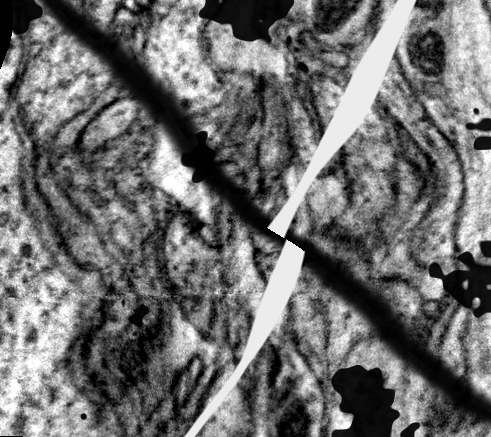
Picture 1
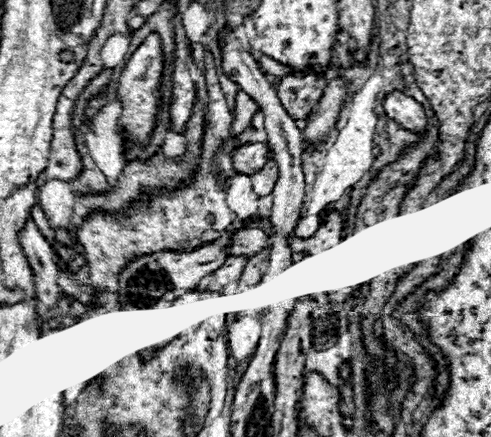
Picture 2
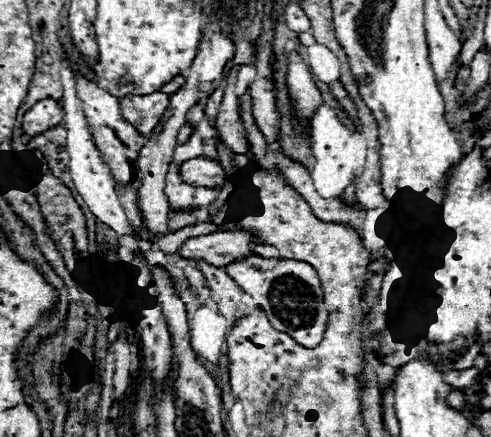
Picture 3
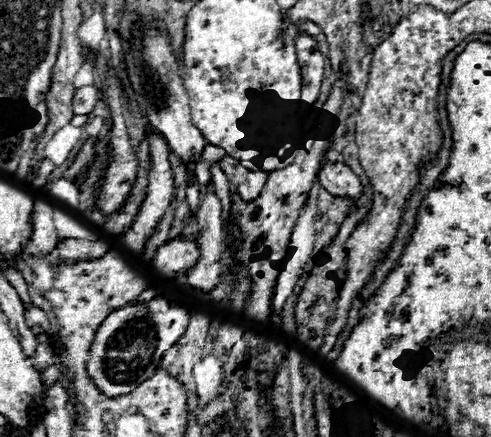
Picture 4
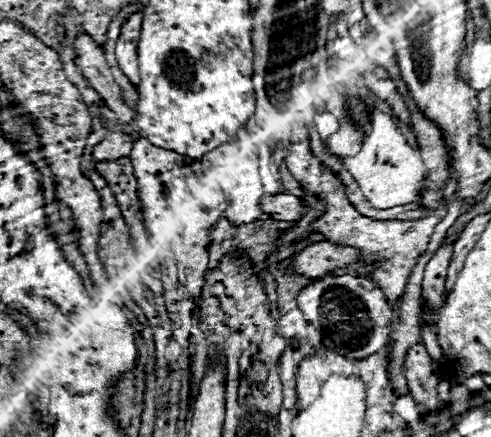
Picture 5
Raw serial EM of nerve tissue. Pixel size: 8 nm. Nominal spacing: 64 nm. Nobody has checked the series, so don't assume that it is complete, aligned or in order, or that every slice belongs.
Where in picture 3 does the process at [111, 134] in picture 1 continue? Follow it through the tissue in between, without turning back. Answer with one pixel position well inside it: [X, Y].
[48, 114]

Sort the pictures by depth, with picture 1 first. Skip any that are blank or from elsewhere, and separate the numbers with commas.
1, 2, 3, 4, 5

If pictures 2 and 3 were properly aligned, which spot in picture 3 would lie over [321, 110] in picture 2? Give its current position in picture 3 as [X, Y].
[114, 128]

